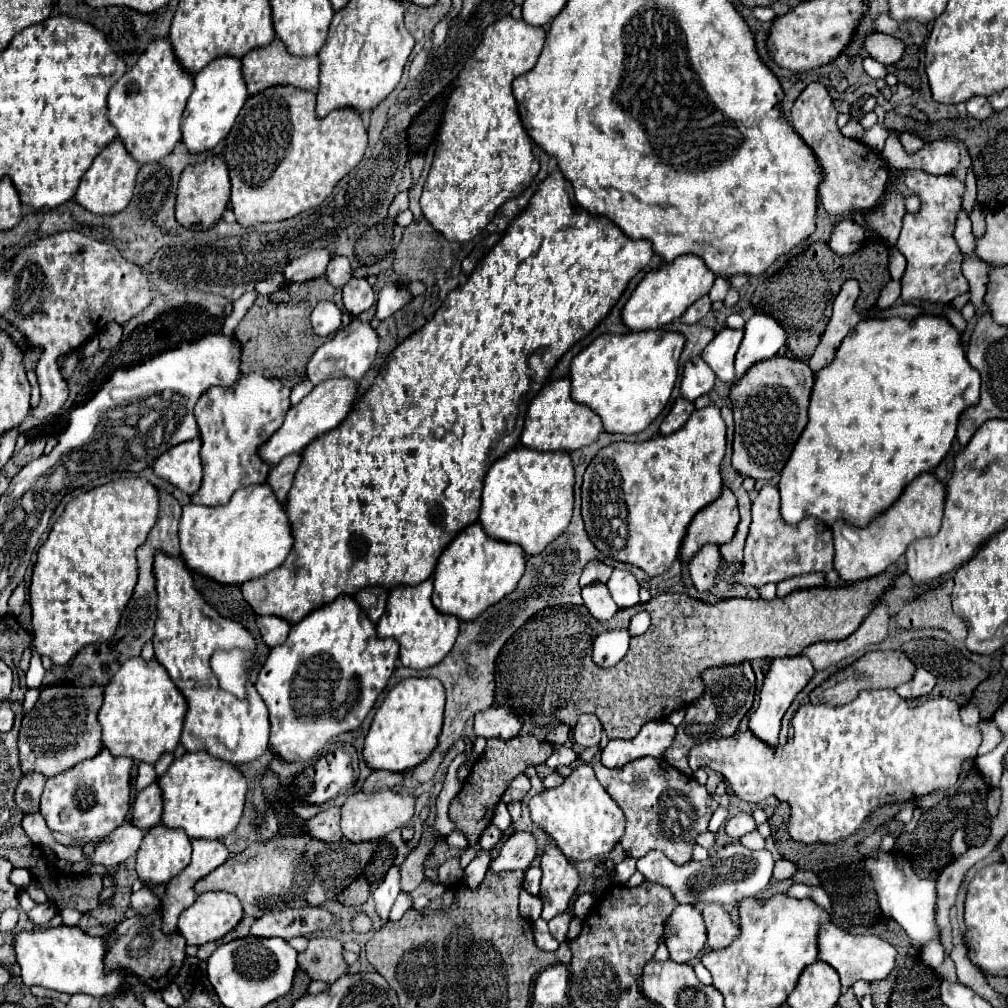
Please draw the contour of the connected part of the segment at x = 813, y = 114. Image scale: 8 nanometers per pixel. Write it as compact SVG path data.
M820 82L808 84L792 106L792 126L818 156L818 164L824 172L818 194L822 206L834 220L848 216L854 208L862 212L872 210L880 202L888 182L888 166L884 164L882 156L858 140L844 138L836 126L836 116L838 112L832 104L832 98Z

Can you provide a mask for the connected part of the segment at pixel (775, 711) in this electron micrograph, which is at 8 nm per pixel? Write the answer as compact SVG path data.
M800 654L800 656L790 656L790 658L776 658L770 664L770 670L764 676L764 684L762 684L762 692L760 692L760 704L758 708L752 712L750 716L750 730L764 740L770 746L778 744L778 732L780 732L780 720L784 716L784 712L790 708L792 700L796 698L796 694L808 684L808 680L814 676L814 668L812 662Z

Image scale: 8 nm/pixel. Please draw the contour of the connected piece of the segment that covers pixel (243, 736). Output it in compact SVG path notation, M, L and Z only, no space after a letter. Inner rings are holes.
M164 552L156 554L154 560L154 574L156 574L156 592L158 592L158 620L156 620L156 634L154 634L154 650L156 660L166 668L172 682L180 688L188 702L188 712L184 716L184 730L182 730L182 746L188 752L204 750L220 760L226 760L230 764L246 764L256 758L260 758L268 750L268 738L270 738L270 720L268 720L268 708L264 700L260 700L260 694L254 686L248 686L248 698L238 700L234 694L224 692L218 688L218 678L210 668L210 656L218 648L250 648L254 652L256 644L250 632L228 618L222 618L212 606L204 602L204 598L196 592L192 574L184 566L184 560L172 558Z

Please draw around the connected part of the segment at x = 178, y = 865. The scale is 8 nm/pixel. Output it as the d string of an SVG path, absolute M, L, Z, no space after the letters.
M158 824L148 830L136 860L138 878L146 886L166 886L190 864L190 838L184 830Z

